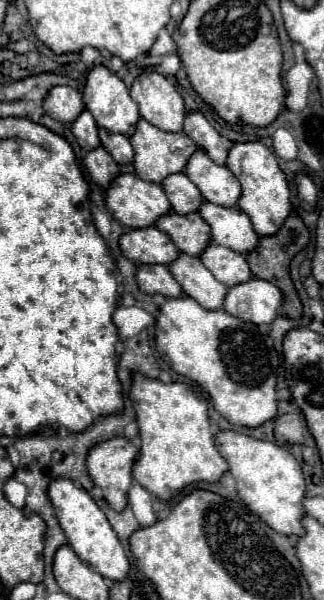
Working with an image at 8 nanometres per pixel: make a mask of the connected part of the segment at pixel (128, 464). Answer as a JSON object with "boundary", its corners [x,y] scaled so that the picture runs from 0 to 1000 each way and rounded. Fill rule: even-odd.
{"boundary":[[[343,730],[312,737],[269,760],[269,783],[324,820],[330,840],[380,853],[392,843],[392,820],[410,810],[410,770],[429,760],[429,743],[392,730]]]}

